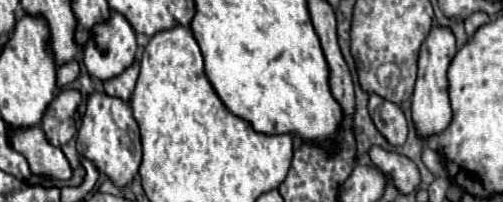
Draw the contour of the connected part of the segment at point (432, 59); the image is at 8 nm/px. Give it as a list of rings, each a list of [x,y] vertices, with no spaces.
[[[435,25],[429,31],[429,35],[425,37],[425,41],[421,43],[419,61],[417,61],[417,67],[419,67],[417,83],[415,83],[415,91],[411,97],[413,121],[415,121],[421,137],[441,133],[451,121],[451,107],[449,107],[449,97],[447,97],[447,67],[449,67],[449,61],[453,59],[455,51],[457,51],[455,35],[453,35],[451,27],[443,27],[443,25]]]

